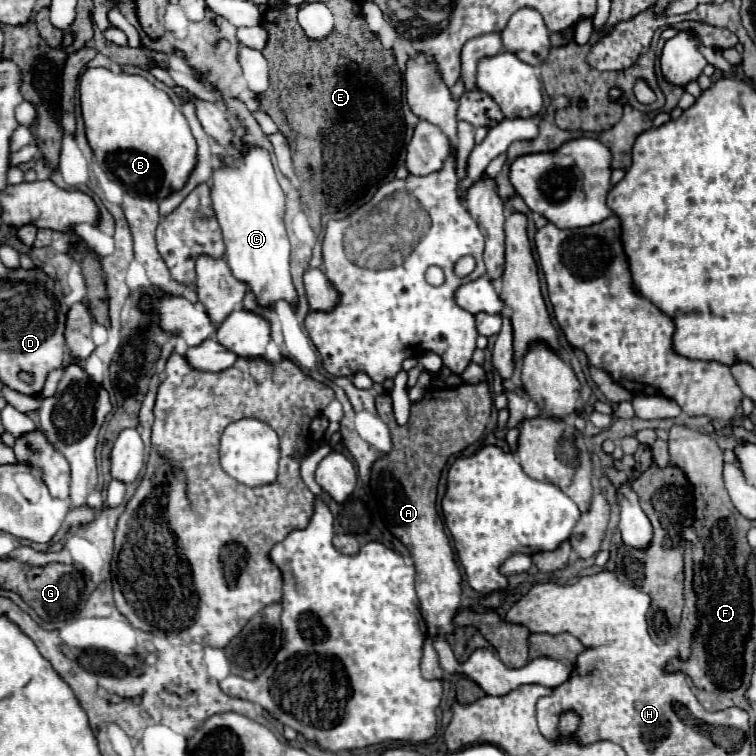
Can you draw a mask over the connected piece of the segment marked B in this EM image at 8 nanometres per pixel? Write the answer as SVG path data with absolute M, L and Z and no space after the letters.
M88 67L82 77L80 77L80 109L82 109L82 119L84 119L84 127L86 127L86 139L90 143L90 149L96 157L96 163L100 165L100 169L116 183L120 183L128 195L132 197L144 197L144 199L154 199L154 201L162 201L164 197L168 197L172 191L178 191L184 187L190 171L194 169L196 165L196 139L192 137L190 133L190 127L188 127L188 121L186 117L182 115L182 111L176 107L176 103L168 97L166 91L154 87L148 79L144 79L142 75L130 75L130 73L114 73L110 69L104 69L104 67Z

